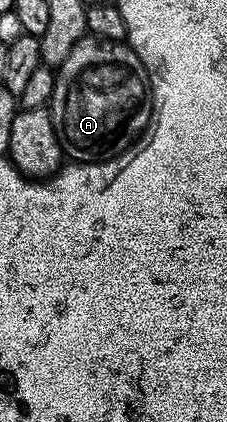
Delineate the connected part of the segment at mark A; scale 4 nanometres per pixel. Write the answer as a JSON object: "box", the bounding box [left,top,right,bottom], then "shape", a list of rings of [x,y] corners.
{"box":[51,34,155,164],"shape":[[[86,34],[79,42],[75,42],[75,46],[71,46],[71,54],[67,54],[56,73],[57,81],[51,101],[53,129],[61,139],[64,155],[70,161],[91,164],[94,160],[114,160],[142,139],[155,115],[153,94],[147,70],[128,43]]]}

